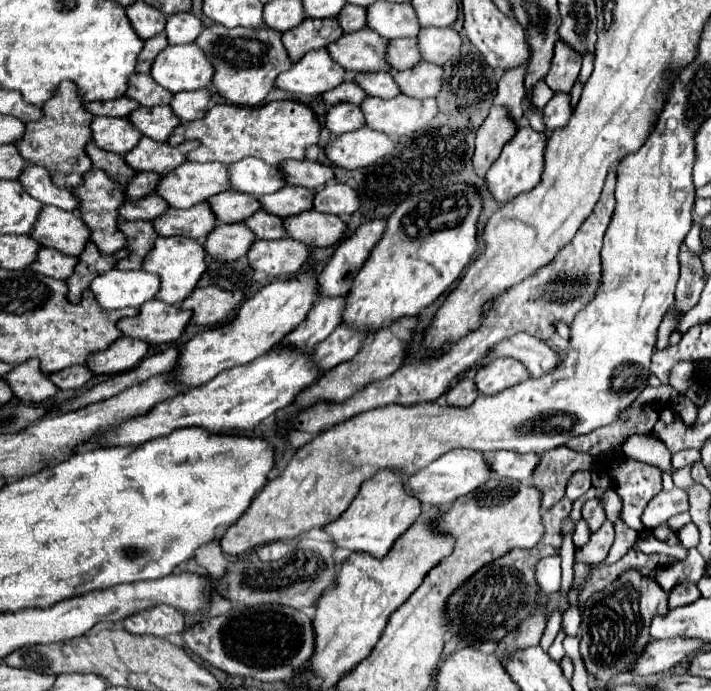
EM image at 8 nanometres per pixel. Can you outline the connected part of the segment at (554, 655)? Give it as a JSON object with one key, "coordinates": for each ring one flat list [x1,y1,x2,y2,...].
{"coordinates":[[560,631,556,639,554,640,552,646,550,646,548,650,550,657,558,663,565,656,565,651,563,648,563,640,565,637,566,635,562,631]]}

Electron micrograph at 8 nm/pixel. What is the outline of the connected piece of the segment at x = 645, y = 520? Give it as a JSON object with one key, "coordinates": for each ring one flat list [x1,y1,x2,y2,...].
{"coordinates":[[674,488,670,492,660,492,656,494,644,514,642,514,642,524,644,528,656,528,660,524,664,524,668,518,680,514,680,512,688,512,690,510,690,504,688,504,688,494,680,488]]}

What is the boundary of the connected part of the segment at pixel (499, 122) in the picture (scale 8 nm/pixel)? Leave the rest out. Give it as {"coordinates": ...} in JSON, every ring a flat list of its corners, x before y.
{"coordinates":[[490,108,488,118,476,132,476,152,472,156,474,172,484,178,492,162,500,156,502,146,516,134,518,126,512,126,512,118,504,118,504,110]]}

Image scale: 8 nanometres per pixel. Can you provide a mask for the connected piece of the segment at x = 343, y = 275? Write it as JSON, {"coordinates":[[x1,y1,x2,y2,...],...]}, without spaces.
{"coordinates":[[372,220,368,224,362,224,348,240,340,242,324,270,318,278,318,296,320,298,338,298,346,296,354,274,364,264,364,258,368,258,372,246,384,234,386,220]]}

